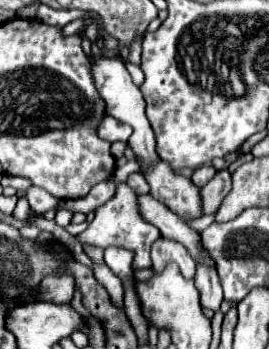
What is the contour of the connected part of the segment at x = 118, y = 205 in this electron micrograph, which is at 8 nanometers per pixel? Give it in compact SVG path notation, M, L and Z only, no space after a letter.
M125 182L117 186L115 195L105 205L97 208L93 218L93 224L89 224L89 228L79 234L79 242L81 244L93 244L93 246L121 246L131 250L133 256L133 270L141 270L141 268L151 268L151 244L161 236L161 232L143 220L143 216L139 214L139 206L137 206L137 194L133 192Z

